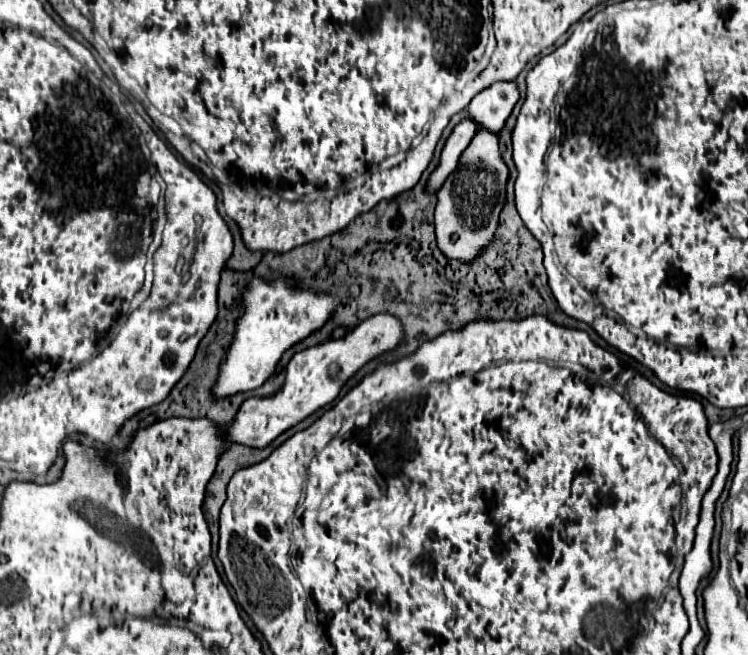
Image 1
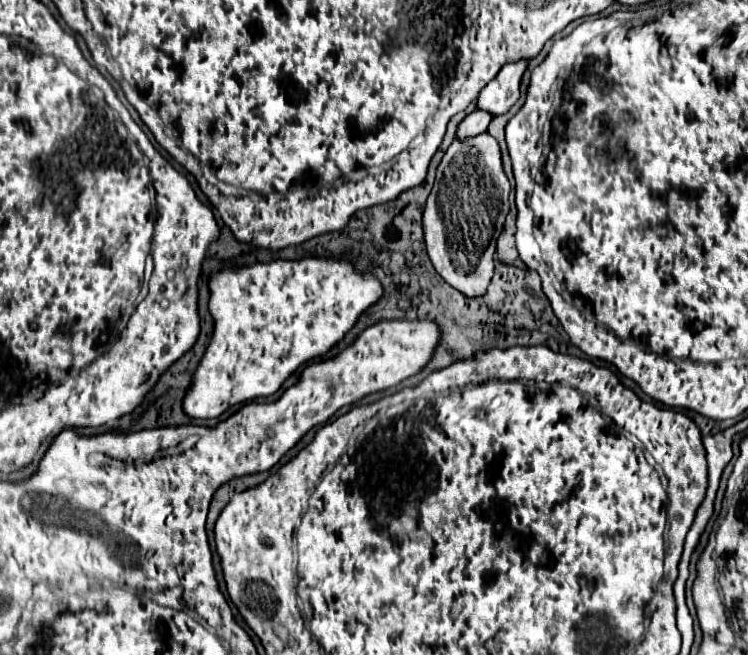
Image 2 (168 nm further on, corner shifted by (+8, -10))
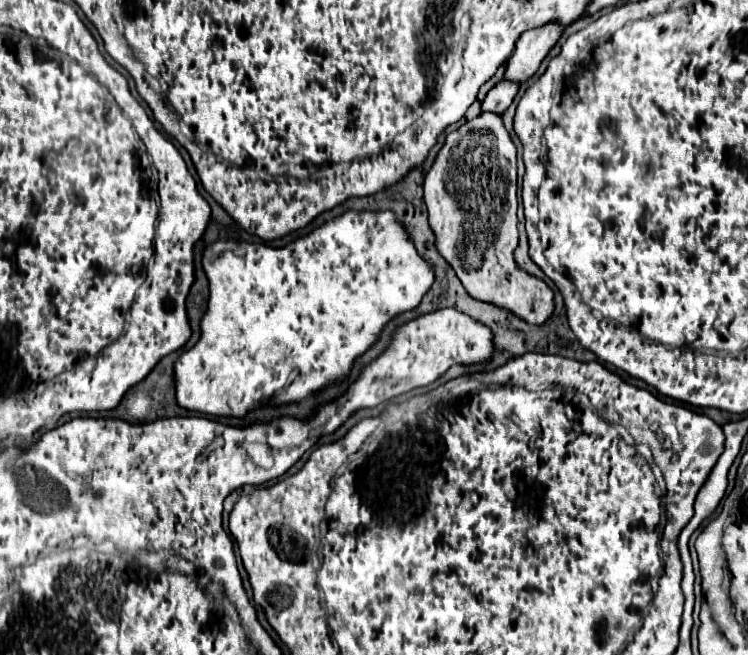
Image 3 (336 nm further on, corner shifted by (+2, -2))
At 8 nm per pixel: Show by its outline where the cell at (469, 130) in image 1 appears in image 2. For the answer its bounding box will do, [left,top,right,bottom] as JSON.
[456,110,492,140]

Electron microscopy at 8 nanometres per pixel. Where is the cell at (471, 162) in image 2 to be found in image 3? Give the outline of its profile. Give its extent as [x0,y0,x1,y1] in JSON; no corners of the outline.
[424,112,554,326]

